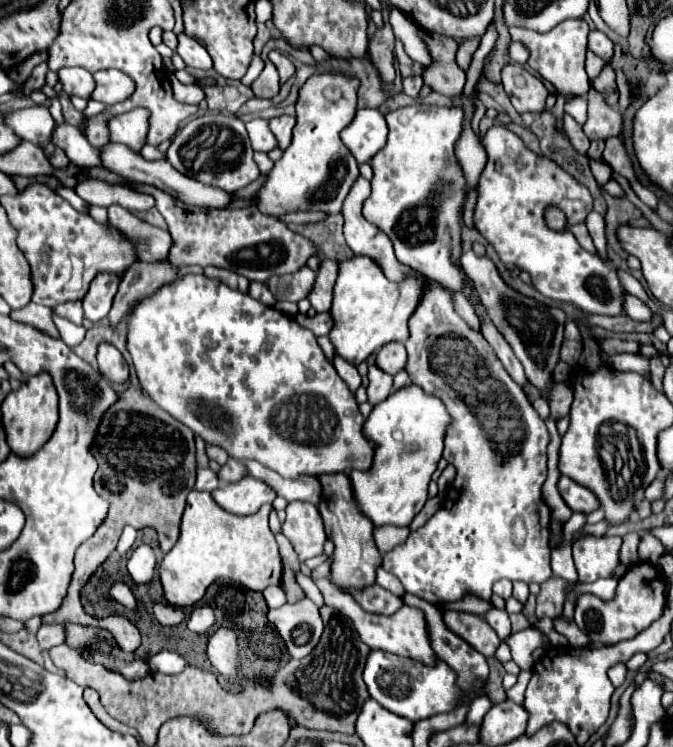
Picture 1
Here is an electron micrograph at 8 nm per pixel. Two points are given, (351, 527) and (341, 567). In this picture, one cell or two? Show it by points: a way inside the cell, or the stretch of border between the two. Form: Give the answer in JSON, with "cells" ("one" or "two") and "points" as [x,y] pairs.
{"cells":"one","points":[[357,552]]}

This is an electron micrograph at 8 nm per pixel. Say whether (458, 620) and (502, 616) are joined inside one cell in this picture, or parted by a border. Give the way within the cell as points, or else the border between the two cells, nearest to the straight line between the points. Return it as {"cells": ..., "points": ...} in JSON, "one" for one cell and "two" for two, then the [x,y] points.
{"cells":"two","points":[[484,616],[485,620],[487,621],[487,624],[490,624],[490,627],[494,629],[494,631],[496,631],[498,637],[502,641]]}

